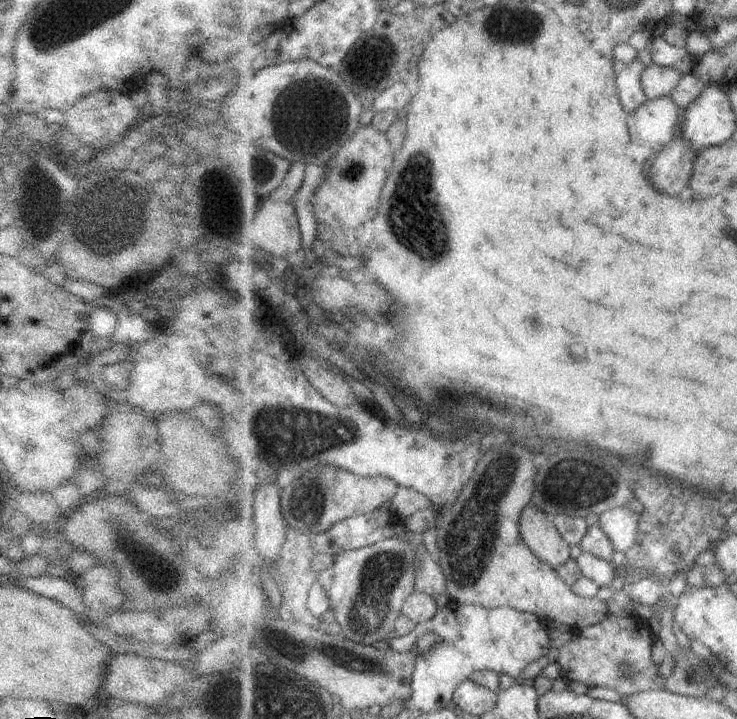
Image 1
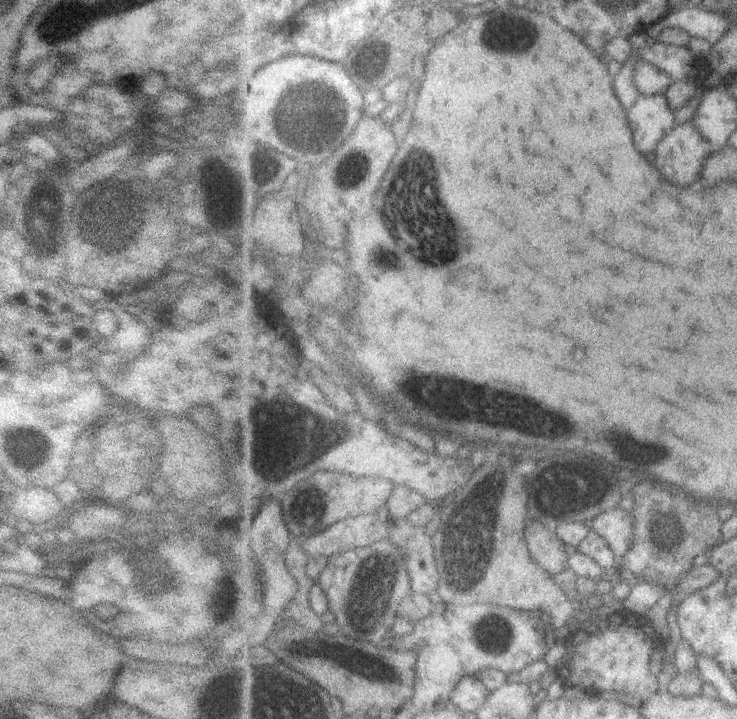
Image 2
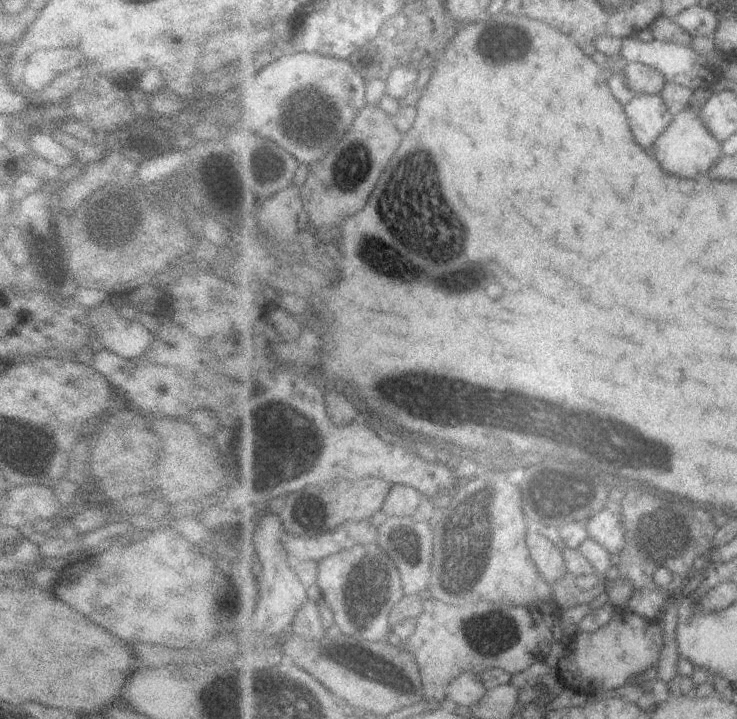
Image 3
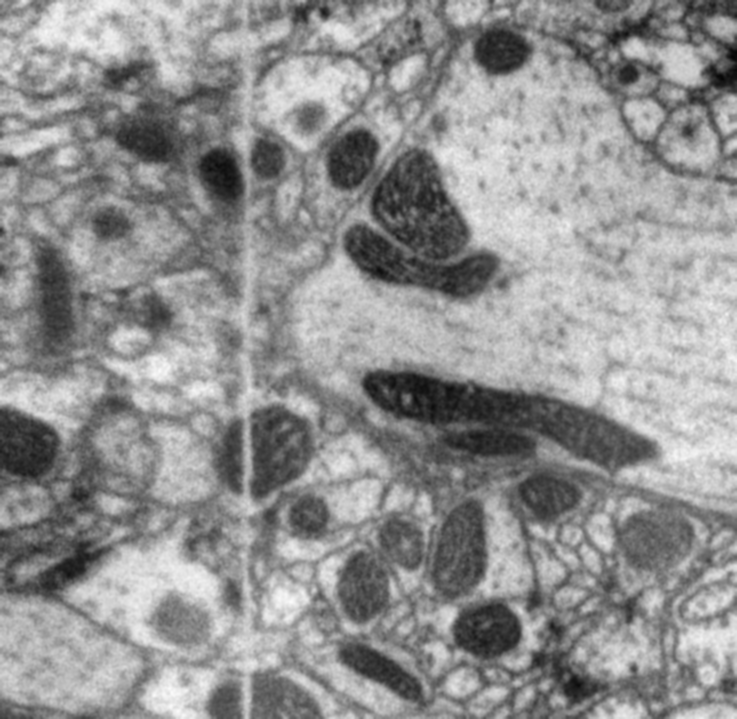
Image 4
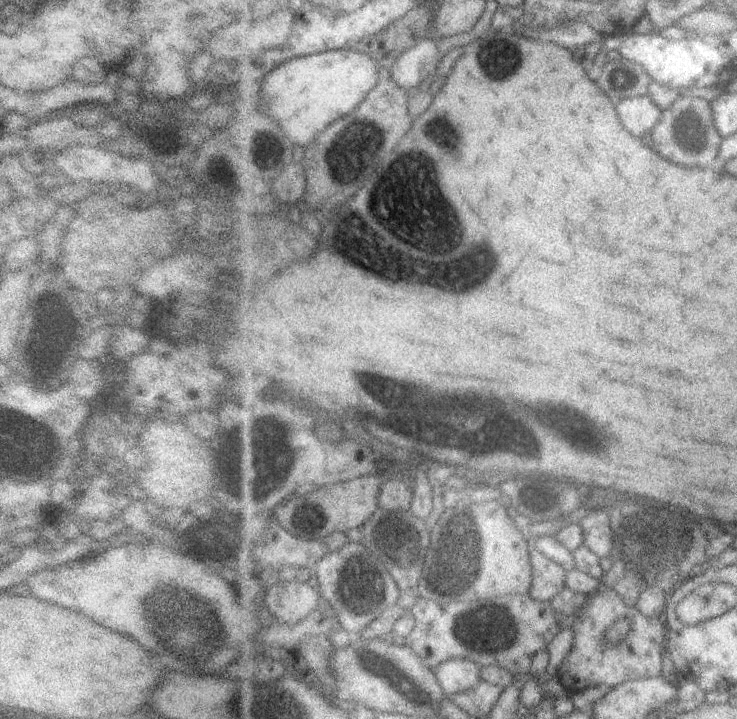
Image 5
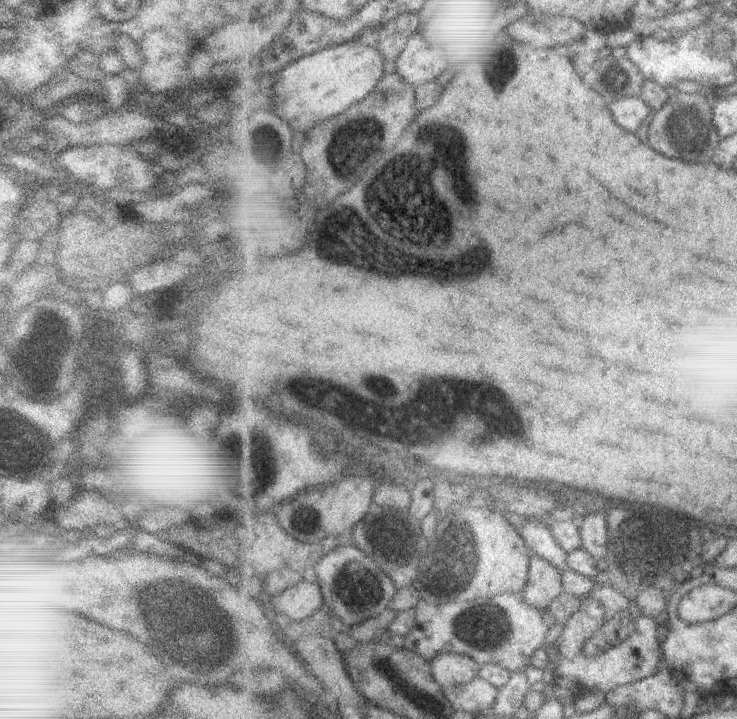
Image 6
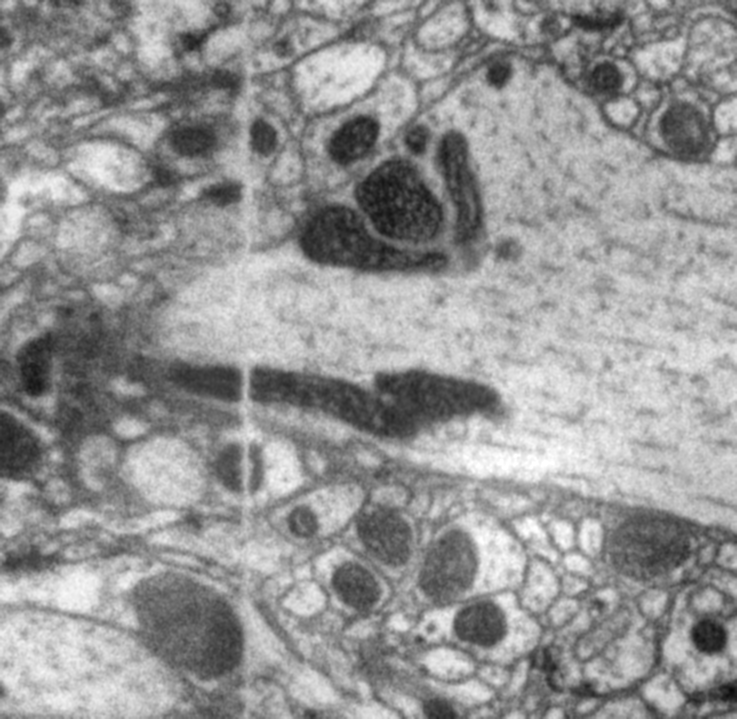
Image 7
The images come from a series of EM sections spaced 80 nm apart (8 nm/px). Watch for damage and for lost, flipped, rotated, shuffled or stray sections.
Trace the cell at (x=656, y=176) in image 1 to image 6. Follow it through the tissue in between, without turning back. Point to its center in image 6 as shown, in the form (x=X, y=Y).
(x=684, y=128)

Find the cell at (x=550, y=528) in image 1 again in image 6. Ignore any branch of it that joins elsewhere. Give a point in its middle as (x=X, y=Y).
(x=546, y=586)

